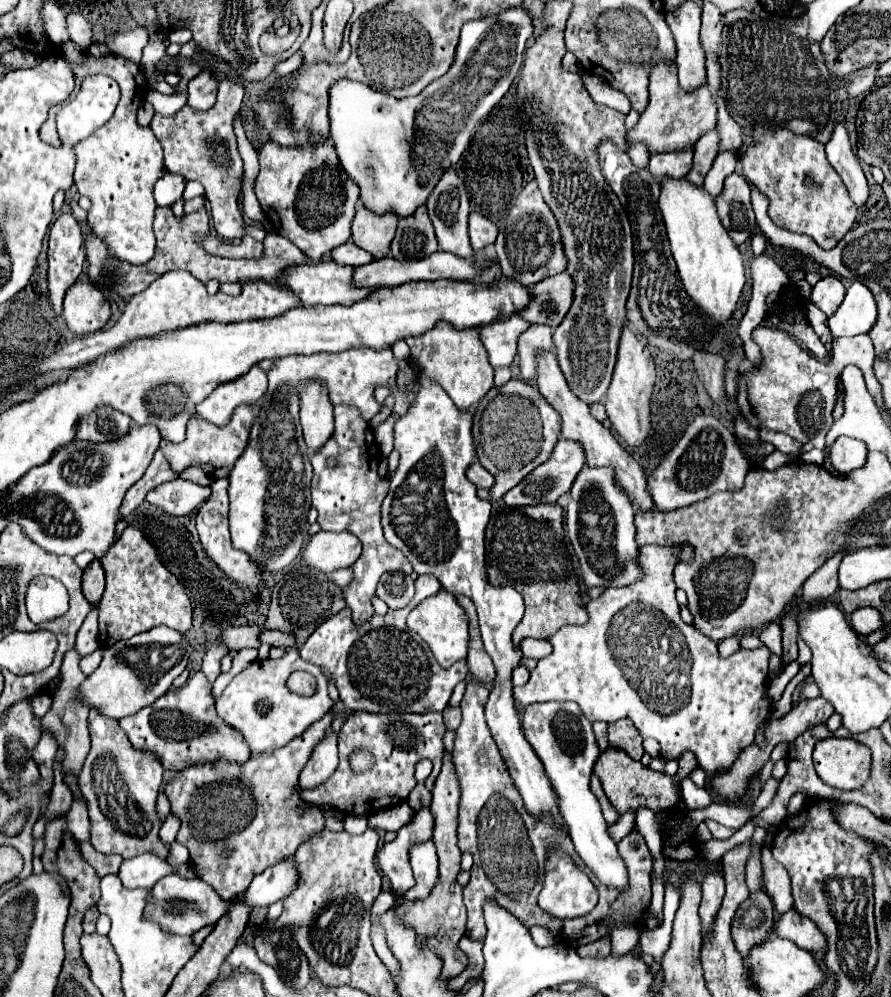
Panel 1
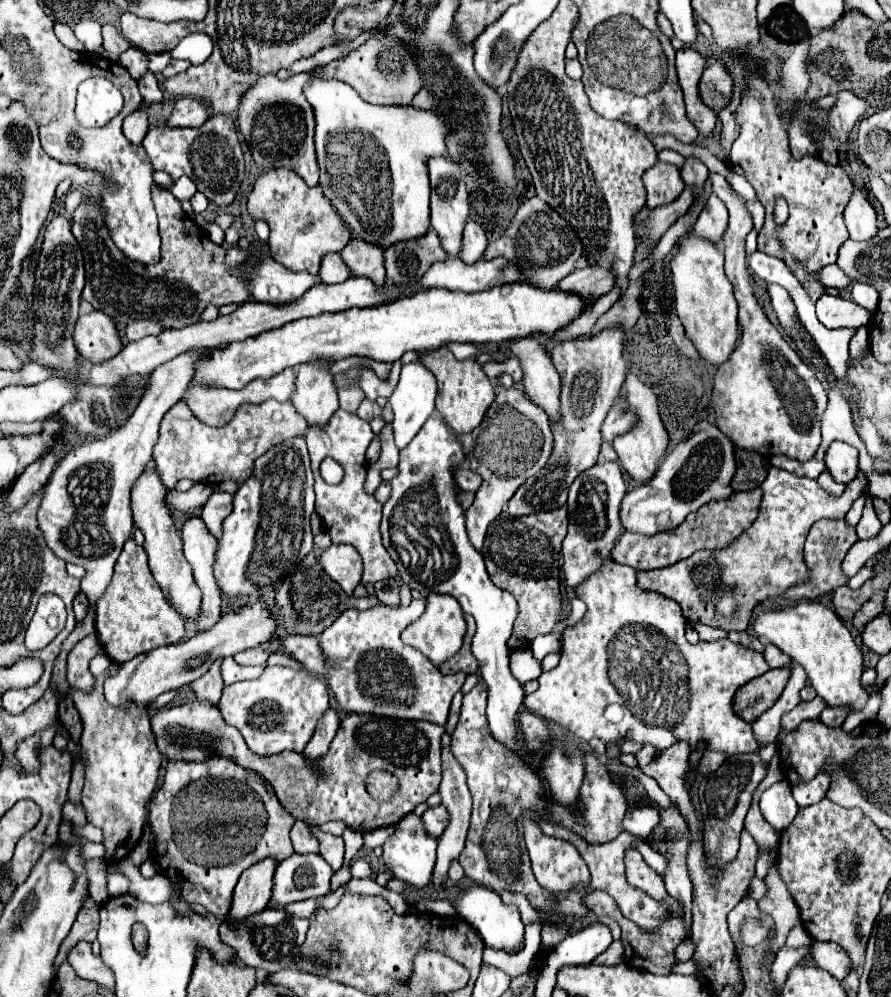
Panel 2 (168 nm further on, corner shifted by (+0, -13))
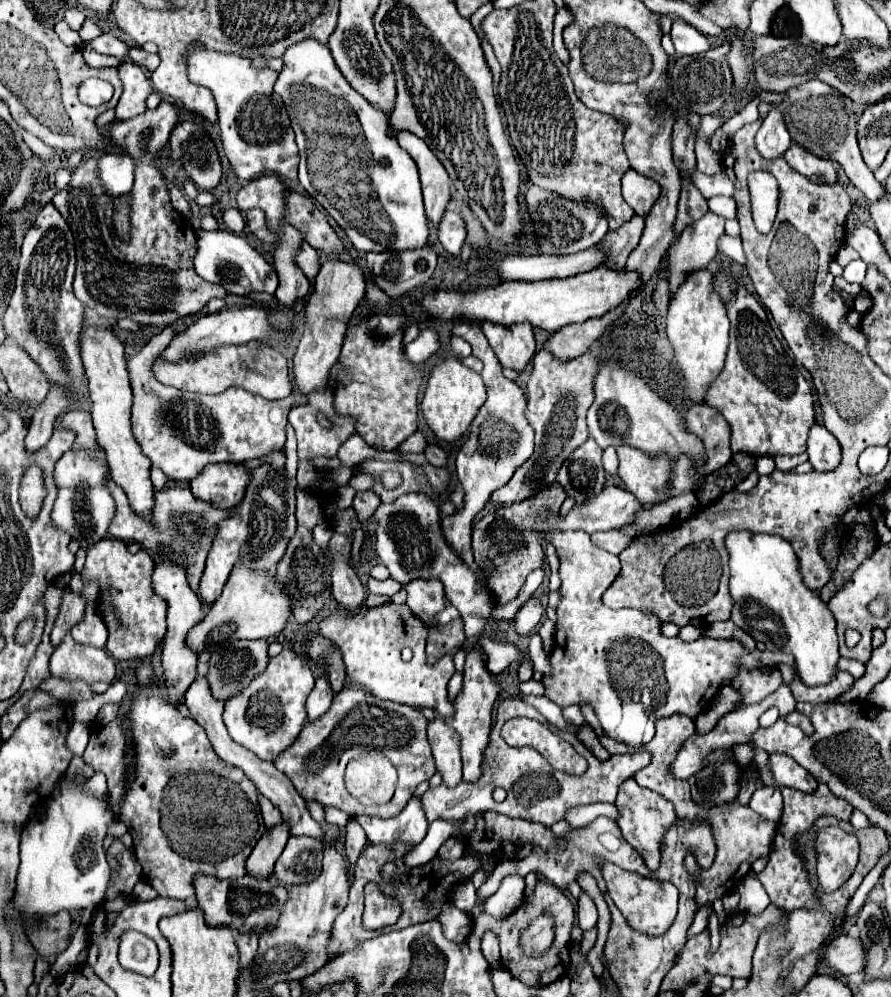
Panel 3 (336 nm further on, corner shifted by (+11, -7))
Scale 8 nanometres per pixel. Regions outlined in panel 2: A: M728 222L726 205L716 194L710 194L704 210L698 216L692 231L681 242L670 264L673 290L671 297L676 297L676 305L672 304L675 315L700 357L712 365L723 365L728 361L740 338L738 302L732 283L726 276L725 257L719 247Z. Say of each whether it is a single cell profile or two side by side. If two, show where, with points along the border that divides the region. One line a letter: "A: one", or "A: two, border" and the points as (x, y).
A: two, border (690, 232), (704, 238), (718, 245)

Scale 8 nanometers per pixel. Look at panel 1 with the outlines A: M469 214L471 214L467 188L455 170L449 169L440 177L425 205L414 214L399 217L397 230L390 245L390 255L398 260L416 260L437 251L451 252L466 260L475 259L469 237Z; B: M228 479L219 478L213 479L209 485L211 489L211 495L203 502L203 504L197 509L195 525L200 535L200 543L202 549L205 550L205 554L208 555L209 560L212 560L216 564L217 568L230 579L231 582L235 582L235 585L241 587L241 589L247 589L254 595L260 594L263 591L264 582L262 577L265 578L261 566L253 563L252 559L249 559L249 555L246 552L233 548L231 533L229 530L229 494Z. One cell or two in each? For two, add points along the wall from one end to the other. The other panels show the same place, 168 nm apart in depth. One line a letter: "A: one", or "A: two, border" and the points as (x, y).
A: two, border (426, 205), (427, 214), (439, 250)
B: one

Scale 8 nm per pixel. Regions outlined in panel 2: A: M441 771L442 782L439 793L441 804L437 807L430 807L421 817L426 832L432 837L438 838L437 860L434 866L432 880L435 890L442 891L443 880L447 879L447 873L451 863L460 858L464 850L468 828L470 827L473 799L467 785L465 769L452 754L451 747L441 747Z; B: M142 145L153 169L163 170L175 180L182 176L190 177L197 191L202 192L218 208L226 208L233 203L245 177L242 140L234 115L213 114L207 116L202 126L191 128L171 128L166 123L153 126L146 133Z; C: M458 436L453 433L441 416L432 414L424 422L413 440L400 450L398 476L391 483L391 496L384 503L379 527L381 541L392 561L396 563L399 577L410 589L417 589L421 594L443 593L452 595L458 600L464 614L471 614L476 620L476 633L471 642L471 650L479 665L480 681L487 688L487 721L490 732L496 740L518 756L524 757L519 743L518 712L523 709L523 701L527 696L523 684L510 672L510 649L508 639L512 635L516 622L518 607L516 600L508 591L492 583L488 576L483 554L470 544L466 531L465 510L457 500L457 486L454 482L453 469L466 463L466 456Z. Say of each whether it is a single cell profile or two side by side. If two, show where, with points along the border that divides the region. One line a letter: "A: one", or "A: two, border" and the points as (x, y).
A: two, border (440, 804), (448, 811), (448, 823), (438, 838)
B: one
C: one

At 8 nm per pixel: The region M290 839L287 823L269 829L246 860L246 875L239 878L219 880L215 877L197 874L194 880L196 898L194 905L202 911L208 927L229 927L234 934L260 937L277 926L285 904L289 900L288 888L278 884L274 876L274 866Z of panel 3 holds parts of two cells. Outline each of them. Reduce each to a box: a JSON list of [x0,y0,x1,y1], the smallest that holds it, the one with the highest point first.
[[245,823,290,881],[194,874,289,937]]

